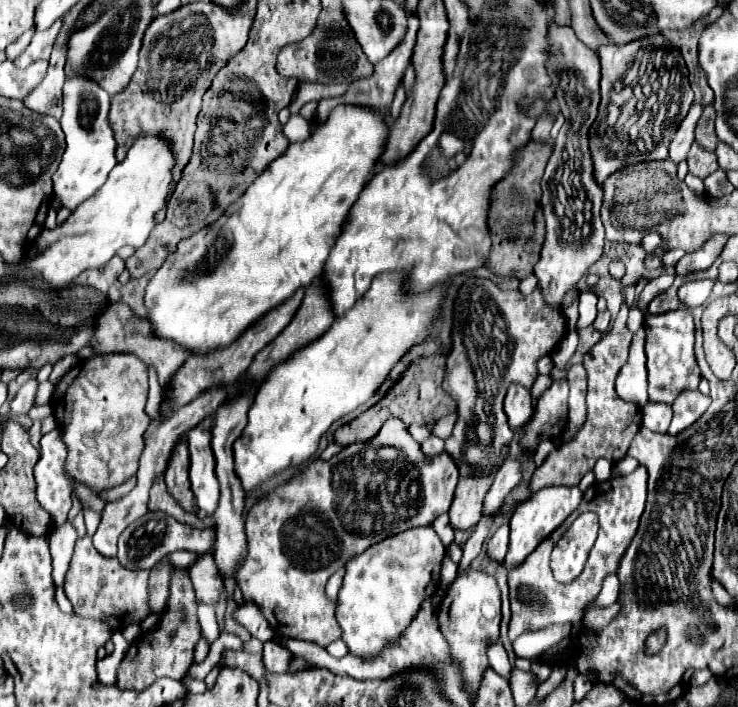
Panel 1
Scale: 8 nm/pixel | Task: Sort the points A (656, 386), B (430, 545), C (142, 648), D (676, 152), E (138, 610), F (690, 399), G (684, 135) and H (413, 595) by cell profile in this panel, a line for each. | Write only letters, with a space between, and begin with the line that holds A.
A
B H
C
D G
E
F

